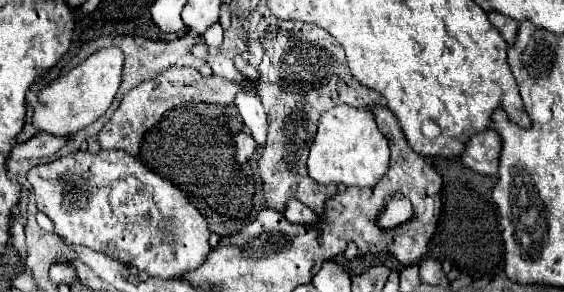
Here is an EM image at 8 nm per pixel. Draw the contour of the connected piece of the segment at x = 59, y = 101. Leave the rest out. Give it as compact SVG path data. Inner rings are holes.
M114 46L90 54L90 58L86 58L74 70L60 76L56 82L52 82L40 92L40 98L34 104L34 118L32 118L34 126L38 130L56 136L72 136L78 130L96 122L110 108L120 88L122 66L124 66L124 54Z

